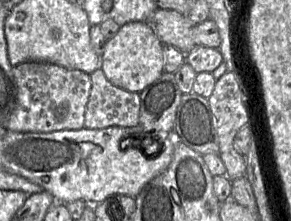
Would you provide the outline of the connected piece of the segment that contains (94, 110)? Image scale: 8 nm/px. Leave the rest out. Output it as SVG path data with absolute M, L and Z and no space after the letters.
M101 68L90 74L91 90L86 105L84 127L134 127L139 124L139 93L112 85Z

